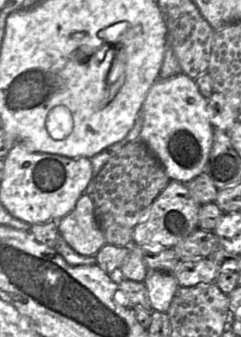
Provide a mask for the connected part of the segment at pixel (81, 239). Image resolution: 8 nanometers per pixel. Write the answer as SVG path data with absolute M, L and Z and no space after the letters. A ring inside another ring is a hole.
M85 193L78 198L74 209L58 220L57 229L65 242L81 255L96 255L106 244L95 216L93 201Z

